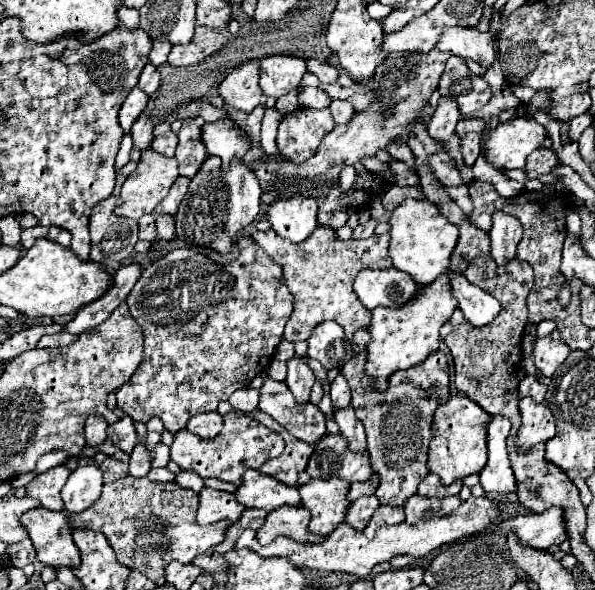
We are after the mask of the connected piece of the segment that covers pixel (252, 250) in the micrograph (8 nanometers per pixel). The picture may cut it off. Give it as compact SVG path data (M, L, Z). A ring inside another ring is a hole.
M241 237L237 241L239 245L239 257L235 261L229 261L229 263L213 263L209 257L205 255L193 255L191 257L191 249L187 247L181 247L181 249L173 249L169 251L167 255L163 255L161 259L153 261L147 269L143 269L139 281L135 283L135 287L131 289L129 297L125 299L125 303L129 305L129 311L133 315L133 319L141 325L143 329L143 335L145 335L145 355L143 355L143 361L141 365L137 367L137 371L133 373L133 377L123 383L119 389L117 389L117 407L123 409L131 419L135 421L143 421L147 423L151 417L159 417L165 425L167 431L171 433L177 433L181 431L187 421L197 415L197 413L209 413L209 411L217 411L217 405L225 399L229 399L237 389L243 389L243 387L249 387L249 383L261 375L267 365L271 363L273 355L275 355L275 347L279 345L279 341L283 339L283 327L293 311L293 295L289 293L289 289L281 283L281 267L277 267L277 263L269 261L265 251L251 239L251 237Z

